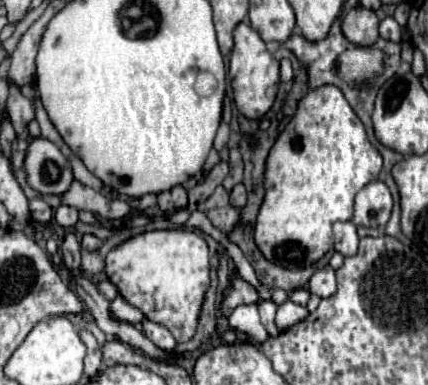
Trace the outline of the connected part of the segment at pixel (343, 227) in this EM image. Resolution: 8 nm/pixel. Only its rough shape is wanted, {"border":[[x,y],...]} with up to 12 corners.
{"border":[[352,222],[334,224],[334,248],[342,256],[358,252]]}

